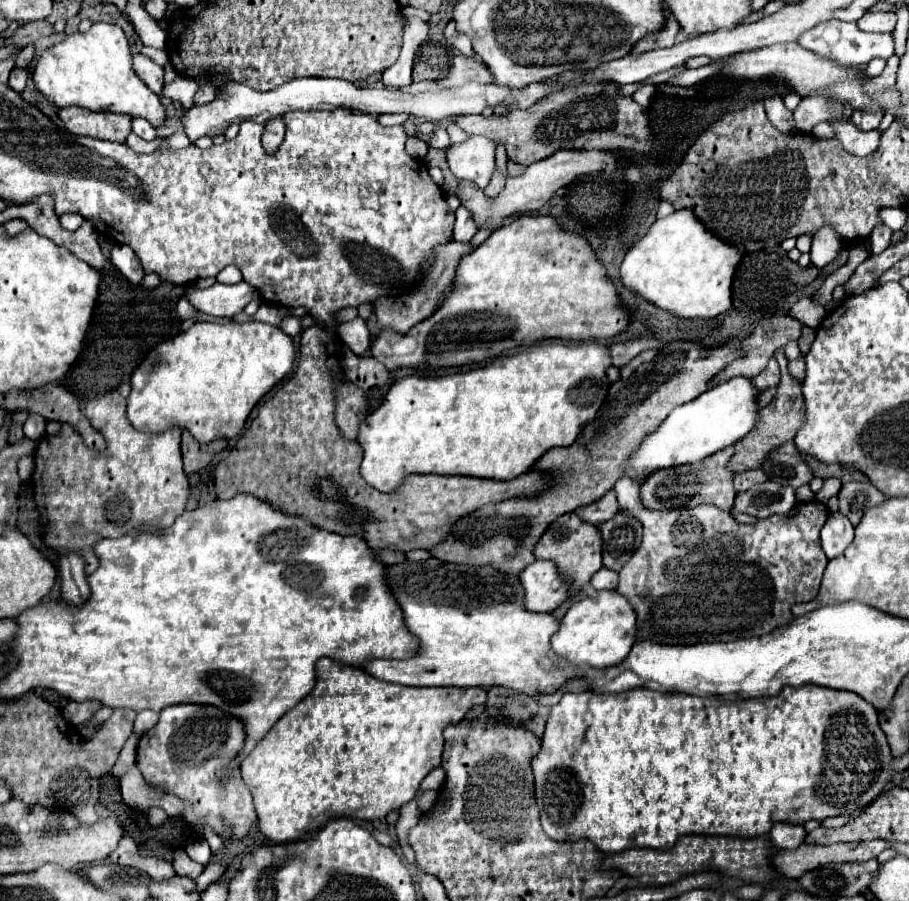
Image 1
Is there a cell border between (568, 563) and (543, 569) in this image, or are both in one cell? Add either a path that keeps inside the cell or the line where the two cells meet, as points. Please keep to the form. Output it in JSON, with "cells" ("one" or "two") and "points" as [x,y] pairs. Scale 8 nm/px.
{"cells":"two","points":[[536,559],[552,560],[552,563],[555,563],[558,566],[558,571],[561,572],[562,575],[565,575],[566,579],[570,583],[570,598]]}

